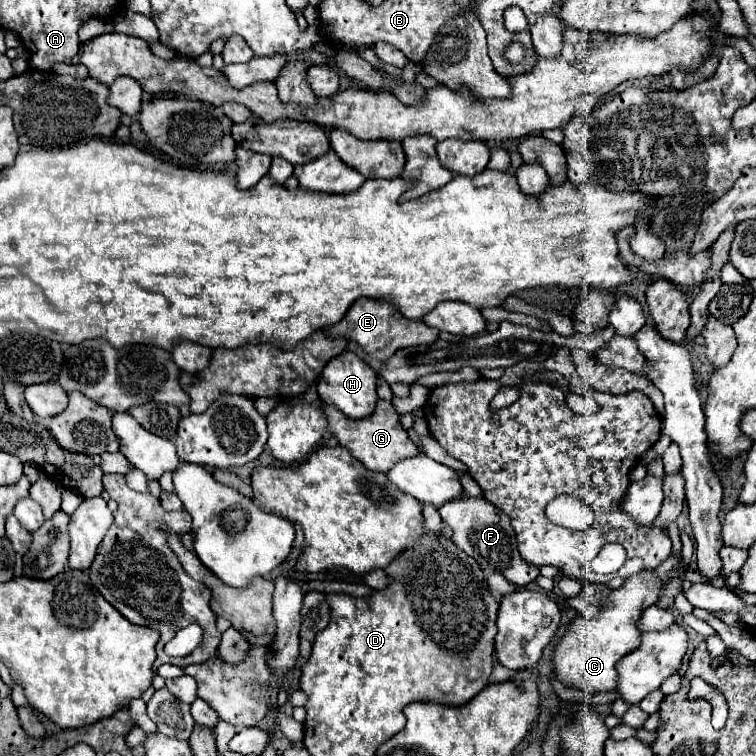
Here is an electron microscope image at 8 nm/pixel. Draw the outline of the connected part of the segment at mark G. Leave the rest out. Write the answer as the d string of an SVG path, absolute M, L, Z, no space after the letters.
M379 400L375 412L369 418L361 418L361 420L347 418L335 406L325 406L325 412L327 412L327 420L329 420L329 432L335 434L337 440L339 440L339 444L345 446L347 450L351 450L351 454L359 462L363 462L363 466L367 466L369 470L389 472L395 462L419 454L419 448L409 438L407 430L401 426L397 410L387 400Z

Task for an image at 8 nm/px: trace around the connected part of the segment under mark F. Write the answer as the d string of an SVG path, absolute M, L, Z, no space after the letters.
M461 498L461 500L447 502L439 508L439 514L443 522L451 528L453 542L463 552L467 552L477 562L481 562L483 568L503 574L511 584L517 584L517 586L527 586L539 576L539 568L523 562L523 558L519 556L517 540L515 540L515 532L511 528L509 516L497 510L485 498Z

